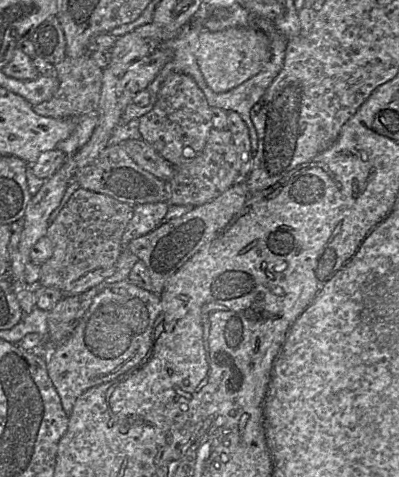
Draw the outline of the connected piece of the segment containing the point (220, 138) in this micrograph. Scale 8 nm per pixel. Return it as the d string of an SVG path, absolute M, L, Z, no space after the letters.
M213 128L206 145L197 157L190 162L176 166L169 180L172 205L199 206L207 203L227 191L242 179L240 158L231 131Z

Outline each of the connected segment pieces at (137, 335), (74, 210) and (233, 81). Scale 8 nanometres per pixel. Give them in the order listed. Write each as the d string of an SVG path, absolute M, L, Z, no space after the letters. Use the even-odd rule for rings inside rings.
M129 279L113 283L95 296L72 333L47 358L48 375L68 416L76 400L89 388L114 380L143 363L149 354L154 328L161 314L160 296L136 286Z
M85 188L76 190L46 231L45 236L53 244L53 253L46 262L40 265L39 285L56 287L64 292L71 283L86 273L98 268L115 266L123 251L122 236L133 213L134 206L128 203Z
M233 27L218 32L203 29L198 38L196 60L208 86L216 93L240 86L258 74L270 57L270 41L260 29Z

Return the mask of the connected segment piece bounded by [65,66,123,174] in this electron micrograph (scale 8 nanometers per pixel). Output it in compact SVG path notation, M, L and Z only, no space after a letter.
M109 66L102 70L102 88L97 111L98 123L88 142L72 155L67 155L67 158L65 160L66 162L68 160L68 157L73 159L75 174L77 171L90 164L101 153L101 151L109 145L109 140L115 128L121 123L123 113L121 113L119 109L116 96L116 86L118 81L119 77L113 74Z

